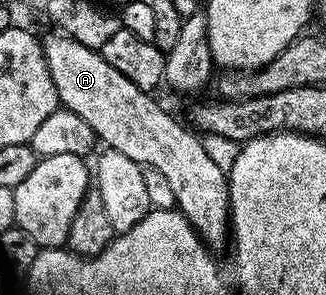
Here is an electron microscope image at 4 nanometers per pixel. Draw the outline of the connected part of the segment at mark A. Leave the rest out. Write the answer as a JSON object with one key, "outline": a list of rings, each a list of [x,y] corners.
{"outline":[[[63,34],[43,37],[44,54],[50,76],[56,87],[60,104],[82,118],[83,122],[93,128],[96,139],[101,145],[118,150],[118,154],[126,154],[126,158],[134,158],[144,168],[162,170],[162,175],[170,181],[174,190],[176,208],[187,217],[197,236],[216,250],[219,244],[227,245],[230,240],[230,209],[232,202],[228,197],[228,178],[218,168],[217,163],[206,154],[202,139],[187,123],[179,124],[162,105],[155,95],[141,90],[126,78],[126,74],[118,74],[106,58],[102,58],[95,48],[82,46],[82,42],[74,42],[74,38]]]}

